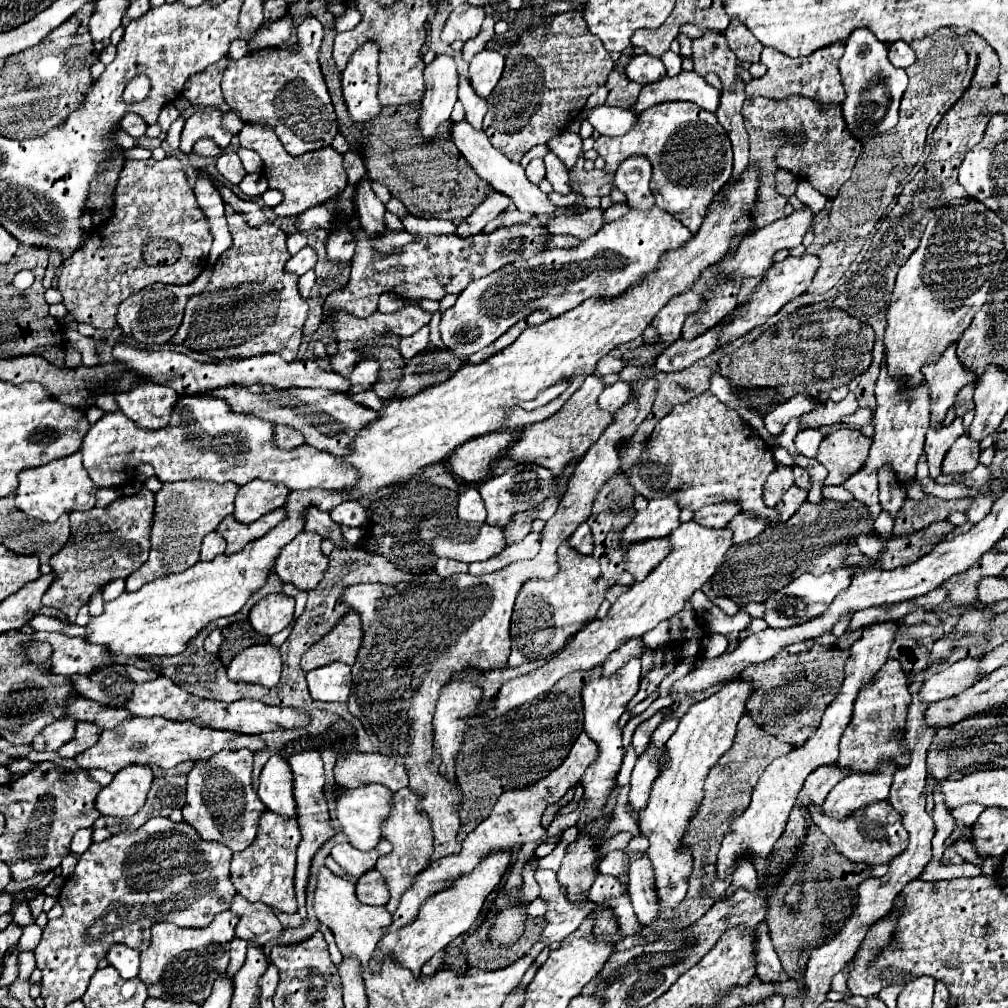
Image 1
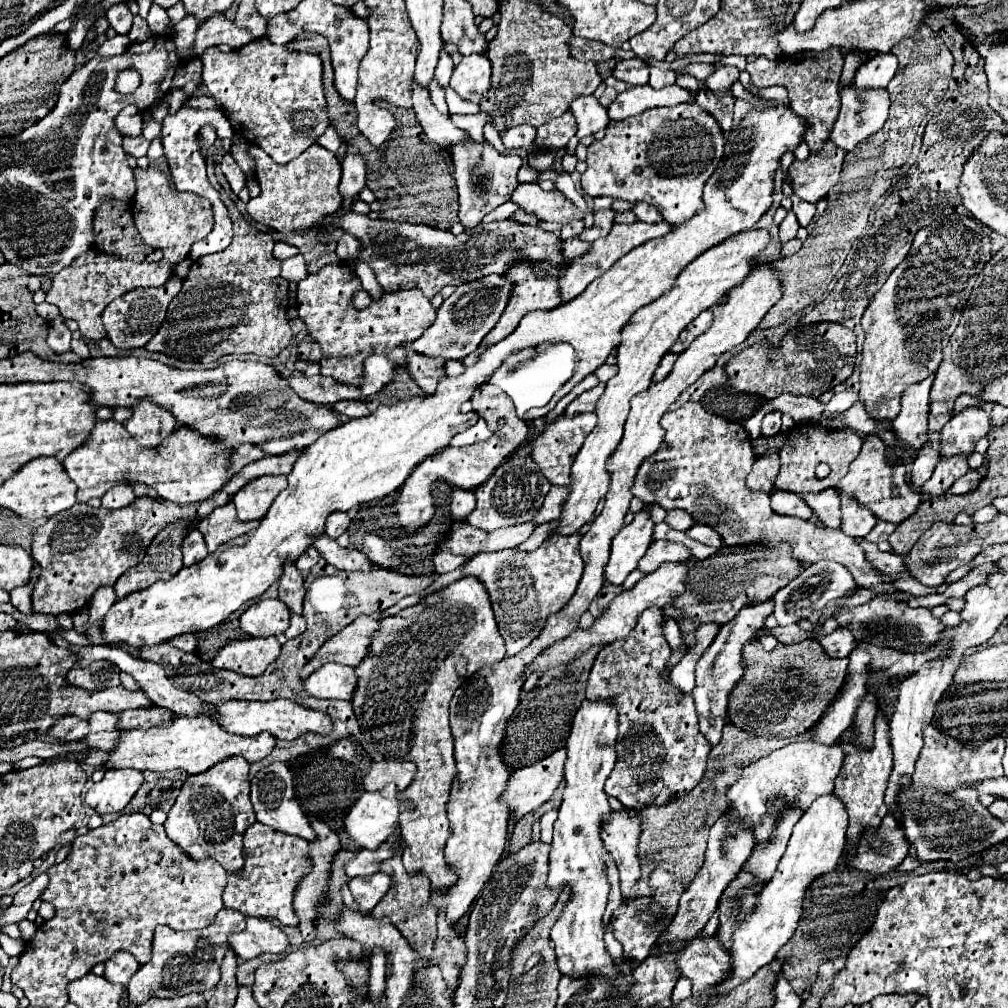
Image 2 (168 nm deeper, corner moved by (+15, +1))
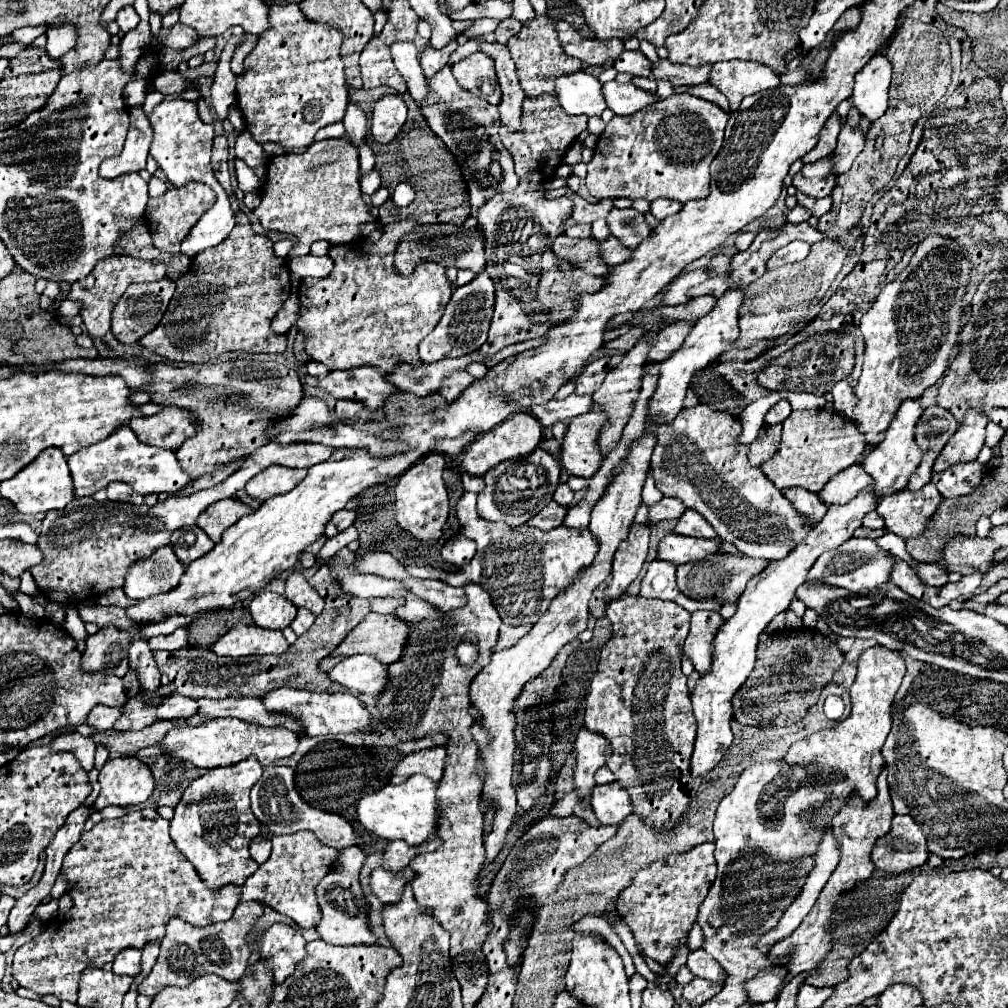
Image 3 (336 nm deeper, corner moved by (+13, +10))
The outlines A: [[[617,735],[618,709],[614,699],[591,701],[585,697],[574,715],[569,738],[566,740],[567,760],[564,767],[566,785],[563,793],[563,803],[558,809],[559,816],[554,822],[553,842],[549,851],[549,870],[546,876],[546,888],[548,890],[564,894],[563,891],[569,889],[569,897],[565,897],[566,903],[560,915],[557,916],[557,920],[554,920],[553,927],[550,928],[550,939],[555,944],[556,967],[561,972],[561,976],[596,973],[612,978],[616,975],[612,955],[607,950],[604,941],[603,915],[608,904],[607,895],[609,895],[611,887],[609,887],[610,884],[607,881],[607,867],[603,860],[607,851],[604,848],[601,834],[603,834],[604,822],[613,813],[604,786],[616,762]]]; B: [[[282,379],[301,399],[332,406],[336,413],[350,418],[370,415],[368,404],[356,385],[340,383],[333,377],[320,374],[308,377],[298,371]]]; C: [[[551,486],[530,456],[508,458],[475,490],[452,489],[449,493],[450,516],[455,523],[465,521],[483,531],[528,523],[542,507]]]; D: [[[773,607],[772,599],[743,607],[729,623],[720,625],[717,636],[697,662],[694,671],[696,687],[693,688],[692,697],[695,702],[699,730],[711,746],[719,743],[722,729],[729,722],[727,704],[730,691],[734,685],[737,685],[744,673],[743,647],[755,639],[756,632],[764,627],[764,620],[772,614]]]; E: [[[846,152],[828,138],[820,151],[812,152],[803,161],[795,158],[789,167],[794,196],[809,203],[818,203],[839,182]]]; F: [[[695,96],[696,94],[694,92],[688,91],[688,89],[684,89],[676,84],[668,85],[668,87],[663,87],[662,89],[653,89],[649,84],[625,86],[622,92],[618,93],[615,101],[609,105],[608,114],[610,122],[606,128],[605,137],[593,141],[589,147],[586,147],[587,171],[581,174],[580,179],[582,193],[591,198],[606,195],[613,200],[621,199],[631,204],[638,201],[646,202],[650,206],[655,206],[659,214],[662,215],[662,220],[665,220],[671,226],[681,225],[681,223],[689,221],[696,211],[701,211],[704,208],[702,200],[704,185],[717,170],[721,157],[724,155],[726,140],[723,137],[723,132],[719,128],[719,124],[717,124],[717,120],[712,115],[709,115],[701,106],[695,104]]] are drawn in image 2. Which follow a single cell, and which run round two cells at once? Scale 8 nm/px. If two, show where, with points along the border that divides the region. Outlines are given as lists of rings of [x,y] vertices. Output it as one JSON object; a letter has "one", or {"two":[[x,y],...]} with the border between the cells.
{"A":"one","B":{"two":[[363,400],[341,399],[331,405]]},"C":{"two":[[474,490],[475,505],[465,521]]},"D":"one","E":"one","F":{"two":[[694,103],[686,102],[671,106],[646,108],[632,117],[622,120],[610,120]]}}

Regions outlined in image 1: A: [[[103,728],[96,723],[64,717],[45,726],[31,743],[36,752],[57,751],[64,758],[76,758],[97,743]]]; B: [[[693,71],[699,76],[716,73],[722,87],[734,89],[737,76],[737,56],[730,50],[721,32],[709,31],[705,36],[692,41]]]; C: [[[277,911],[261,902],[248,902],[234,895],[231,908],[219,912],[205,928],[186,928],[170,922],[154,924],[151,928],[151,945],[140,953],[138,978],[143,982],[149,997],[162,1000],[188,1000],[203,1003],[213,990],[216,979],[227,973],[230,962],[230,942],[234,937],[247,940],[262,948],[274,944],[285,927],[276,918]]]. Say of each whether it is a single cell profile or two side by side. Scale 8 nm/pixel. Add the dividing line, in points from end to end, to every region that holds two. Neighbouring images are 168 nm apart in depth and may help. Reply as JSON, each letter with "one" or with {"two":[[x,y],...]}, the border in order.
{"A":{"two":[[79,721],[75,725],[72,738],[56,750]]},"B":"one","C":{"two":[[229,909],[239,916],[239,921],[235,925],[235,936]]}}

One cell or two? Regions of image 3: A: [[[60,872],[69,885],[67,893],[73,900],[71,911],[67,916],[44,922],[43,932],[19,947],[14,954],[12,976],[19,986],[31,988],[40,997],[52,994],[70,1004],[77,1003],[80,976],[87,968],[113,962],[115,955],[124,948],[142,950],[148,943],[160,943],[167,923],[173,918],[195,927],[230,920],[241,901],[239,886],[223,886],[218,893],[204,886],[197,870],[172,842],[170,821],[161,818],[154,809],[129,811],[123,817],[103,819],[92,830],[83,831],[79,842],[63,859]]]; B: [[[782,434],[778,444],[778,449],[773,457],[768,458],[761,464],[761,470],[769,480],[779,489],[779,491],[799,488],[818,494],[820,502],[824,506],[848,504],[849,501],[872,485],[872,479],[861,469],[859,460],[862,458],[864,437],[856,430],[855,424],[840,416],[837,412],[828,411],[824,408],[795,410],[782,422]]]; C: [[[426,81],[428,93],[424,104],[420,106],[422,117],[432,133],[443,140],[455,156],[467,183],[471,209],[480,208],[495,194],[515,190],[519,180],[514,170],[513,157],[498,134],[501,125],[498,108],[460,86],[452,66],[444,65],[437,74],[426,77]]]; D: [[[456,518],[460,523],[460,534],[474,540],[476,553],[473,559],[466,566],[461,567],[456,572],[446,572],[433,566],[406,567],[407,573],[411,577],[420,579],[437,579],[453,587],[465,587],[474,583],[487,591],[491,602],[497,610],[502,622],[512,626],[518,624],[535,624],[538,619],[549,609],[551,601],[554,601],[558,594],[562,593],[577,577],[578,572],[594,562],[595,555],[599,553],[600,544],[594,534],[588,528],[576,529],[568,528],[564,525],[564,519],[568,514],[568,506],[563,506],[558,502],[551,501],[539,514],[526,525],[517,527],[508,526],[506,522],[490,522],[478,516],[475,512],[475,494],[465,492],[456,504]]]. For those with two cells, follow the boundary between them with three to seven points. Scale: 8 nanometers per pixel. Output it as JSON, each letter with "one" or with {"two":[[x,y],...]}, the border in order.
{"A":"one","B":{"two":[[858,463],[856,462],[841,469],[818,493]]},"C":"one","D":{"two":[[526,524],[543,530],[550,530],[564,525]]}}

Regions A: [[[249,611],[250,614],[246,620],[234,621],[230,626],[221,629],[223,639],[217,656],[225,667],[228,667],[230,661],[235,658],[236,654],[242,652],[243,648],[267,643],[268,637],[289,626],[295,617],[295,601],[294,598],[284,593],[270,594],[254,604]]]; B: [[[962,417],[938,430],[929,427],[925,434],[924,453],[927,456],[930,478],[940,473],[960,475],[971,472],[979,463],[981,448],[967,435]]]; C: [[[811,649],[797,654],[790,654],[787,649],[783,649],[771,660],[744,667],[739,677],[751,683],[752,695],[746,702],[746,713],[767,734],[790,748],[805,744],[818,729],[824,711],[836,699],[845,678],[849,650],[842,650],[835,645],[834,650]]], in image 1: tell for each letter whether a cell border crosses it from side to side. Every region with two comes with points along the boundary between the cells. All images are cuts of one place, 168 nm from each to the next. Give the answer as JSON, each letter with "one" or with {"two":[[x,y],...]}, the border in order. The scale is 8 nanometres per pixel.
{"A":{"two":[[247,618],[249,623],[258,632],[267,637]]},"B":{"two":[[965,431],[947,449],[940,466],[941,472]]},"C":"one"}

